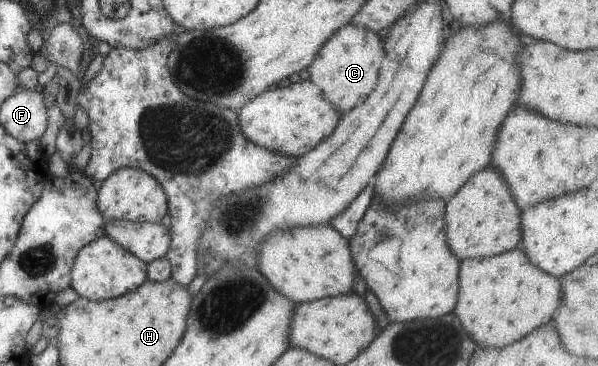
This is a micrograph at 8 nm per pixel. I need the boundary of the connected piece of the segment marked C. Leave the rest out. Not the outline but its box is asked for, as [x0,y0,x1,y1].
[307,23,384,114]

